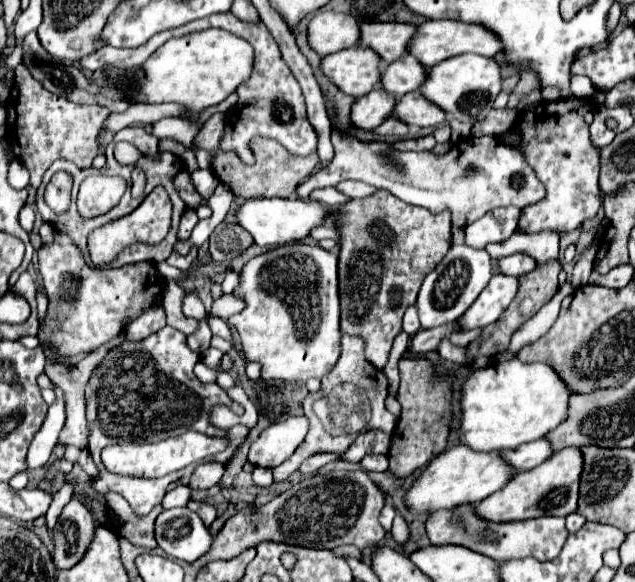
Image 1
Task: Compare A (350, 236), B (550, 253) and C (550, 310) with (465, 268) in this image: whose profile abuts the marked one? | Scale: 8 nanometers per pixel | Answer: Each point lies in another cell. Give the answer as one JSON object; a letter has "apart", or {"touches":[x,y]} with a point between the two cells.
{"A":{"touches":[430,272]},"B":{"touches":[488,253]},"C":"apart"}

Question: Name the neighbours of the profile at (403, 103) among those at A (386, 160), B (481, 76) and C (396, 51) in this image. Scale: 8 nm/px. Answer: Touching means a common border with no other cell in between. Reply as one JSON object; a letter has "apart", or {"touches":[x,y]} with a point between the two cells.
{"A":"apart","B":{"touches":[432,103]},"C":"apart"}

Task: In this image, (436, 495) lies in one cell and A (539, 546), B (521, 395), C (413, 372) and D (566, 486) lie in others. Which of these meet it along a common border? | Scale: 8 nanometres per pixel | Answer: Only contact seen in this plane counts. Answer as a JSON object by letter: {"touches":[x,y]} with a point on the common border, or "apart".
{"A":{"touches":[449,510]},"B":{"touches":[478,451]},"C":{"touches":[432,458]},"D":{"touches":[496,490]}}

